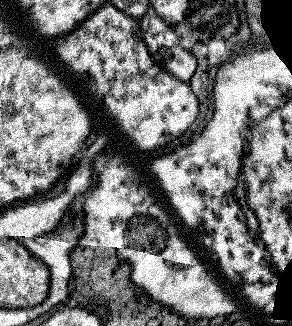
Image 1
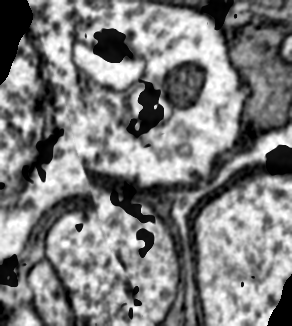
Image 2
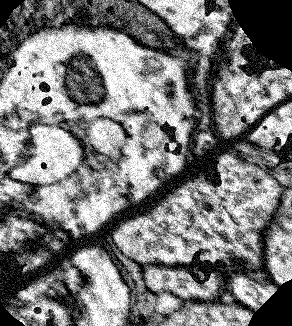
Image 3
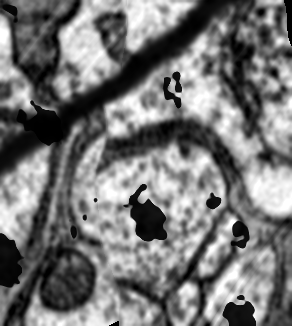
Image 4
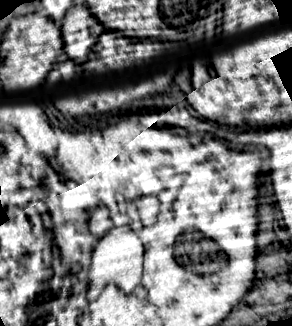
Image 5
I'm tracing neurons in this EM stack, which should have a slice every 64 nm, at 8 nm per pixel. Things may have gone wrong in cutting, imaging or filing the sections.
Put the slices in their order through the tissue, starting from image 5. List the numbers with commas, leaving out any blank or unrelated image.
5, 3, 4, 2, 1

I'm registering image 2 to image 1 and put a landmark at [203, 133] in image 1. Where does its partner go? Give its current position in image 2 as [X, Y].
[53, 202]

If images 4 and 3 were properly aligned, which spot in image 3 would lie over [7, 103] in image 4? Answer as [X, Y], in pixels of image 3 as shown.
[208, 41]

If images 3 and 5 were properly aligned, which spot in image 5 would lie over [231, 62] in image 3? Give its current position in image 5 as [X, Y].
[256, 116]

